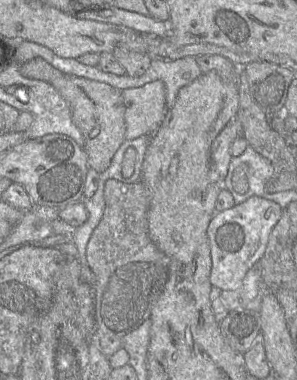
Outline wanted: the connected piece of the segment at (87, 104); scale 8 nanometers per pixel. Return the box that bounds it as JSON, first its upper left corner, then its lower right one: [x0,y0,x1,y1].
[20,57,125,174]

